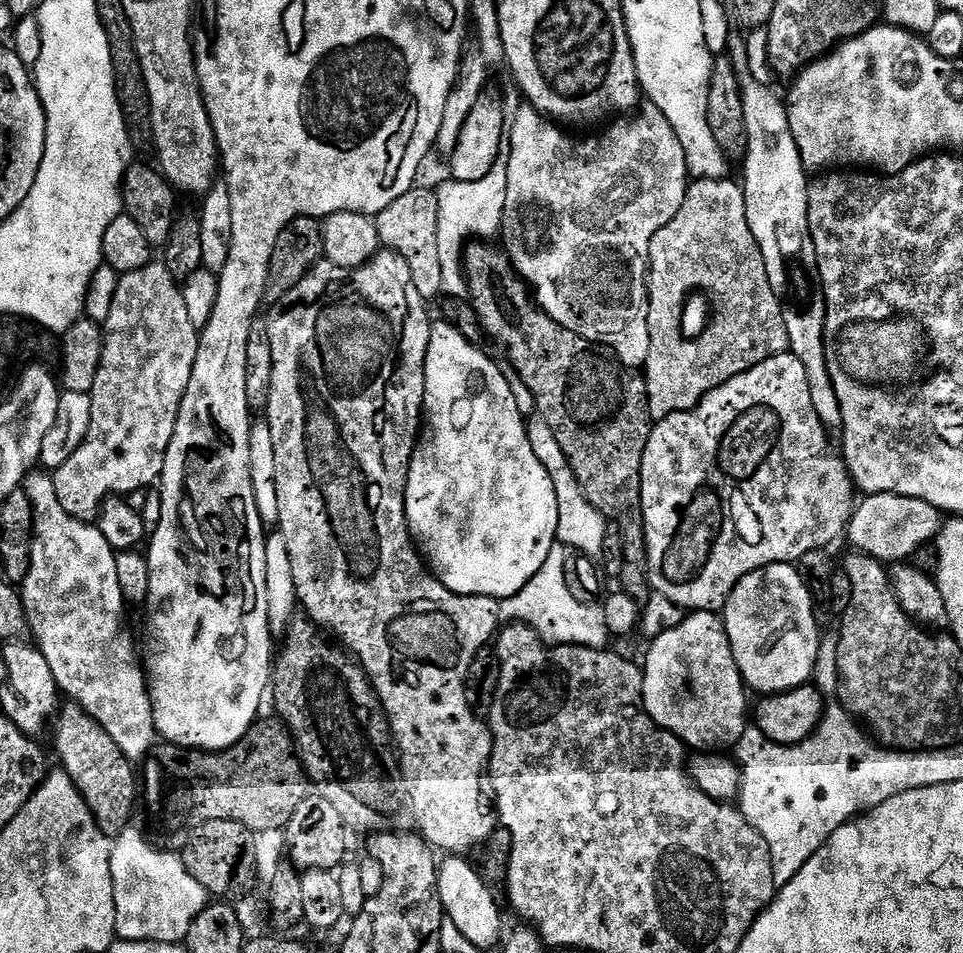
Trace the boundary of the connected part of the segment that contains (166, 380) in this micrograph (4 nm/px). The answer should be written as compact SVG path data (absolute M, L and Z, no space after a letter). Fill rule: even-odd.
M153 262L138 272L125 272L119 277L116 297L113 300L112 313L108 320L102 324L102 331L104 333L104 354L100 363L100 369L98 370L98 378L94 382L90 393L93 404L90 431L86 441L79 446L73 456L61 468L55 469L54 472L56 489L58 490L58 502L62 502L62 506L66 506L66 510L74 518L89 522L97 519L105 500L123 497L125 494L128 494L124 492L136 492L139 488L150 487L151 484L153 487L159 481L161 474L164 472L168 447L174 438L174 426L178 422L182 398L190 386L194 362L198 358L198 350L200 349L200 332L194 326L194 322L190 322L190 310L186 310L184 289L178 283L176 277L173 276L168 265L163 262Z

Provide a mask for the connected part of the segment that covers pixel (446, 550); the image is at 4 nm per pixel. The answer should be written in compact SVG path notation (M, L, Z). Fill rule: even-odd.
M433 323L430 334L430 346L426 354L426 390L424 391L424 416L426 427L419 437L416 449L412 452L412 461L408 467L406 482L406 518L408 531L418 545L418 551L426 561L429 569L451 590L459 596L488 596L491 600L503 602L516 596L535 578L544 563L550 558L550 550L558 542L558 494L554 490L554 482L542 466L538 454L534 454L534 446L530 446L526 417L518 410L518 405L511 393L505 369L500 369L486 353L475 348L452 324Z

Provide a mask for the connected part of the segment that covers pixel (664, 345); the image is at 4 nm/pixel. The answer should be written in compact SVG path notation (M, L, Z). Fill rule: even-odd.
M693 179L678 214L654 234L648 263L650 354L646 383L653 421L692 411L706 394L736 380L738 374L789 351L788 316L767 277L750 222L746 222L746 198L737 181ZM702 288L712 288L714 315L705 332L689 338L682 328L684 306L697 290L706 290Z

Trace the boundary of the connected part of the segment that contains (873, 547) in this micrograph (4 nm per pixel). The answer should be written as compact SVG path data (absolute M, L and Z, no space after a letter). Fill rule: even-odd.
M874 495L857 505L846 529L857 553L873 557L883 564L900 564L916 550L937 537L944 525L941 511L920 499L900 495ZM942 517L942 519L940 518Z

